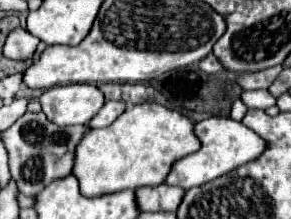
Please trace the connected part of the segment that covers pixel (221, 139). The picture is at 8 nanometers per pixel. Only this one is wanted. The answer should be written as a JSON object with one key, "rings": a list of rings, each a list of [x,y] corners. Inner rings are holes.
{"rings":[[[229,117],[203,119],[203,121],[195,123],[193,131],[195,131],[197,139],[201,141],[201,149],[187,157],[181,157],[177,163],[173,163],[169,175],[165,177],[165,185],[177,185],[181,189],[199,187],[215,177],[235,171],[239,165],[243,165],[251,159],[257,159],[257,155],[261,155],[261,151],[265,149],[265,141],[257,133],[253,133],[249,127],[245,127],[243,123],[237,123]]]}

